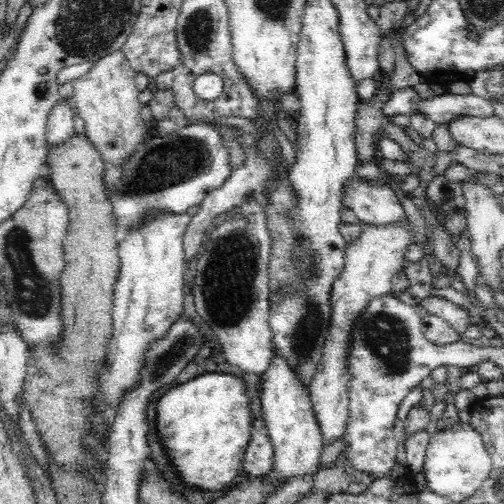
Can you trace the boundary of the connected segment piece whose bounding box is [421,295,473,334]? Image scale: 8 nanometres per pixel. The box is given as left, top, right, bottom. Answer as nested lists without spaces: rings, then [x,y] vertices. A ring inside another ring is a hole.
[[[430,295],[422,300],[421,305],[426,308],[428,313],[446,321],[459,334],[463,334],[473,326],[463,307],[452,303],[452,301]]]

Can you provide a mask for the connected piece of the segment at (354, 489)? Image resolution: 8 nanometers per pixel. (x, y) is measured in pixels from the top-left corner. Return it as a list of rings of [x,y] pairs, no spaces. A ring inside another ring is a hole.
[[[342,452],[332,468],[320,469],[316,473],[311,492],[321,492],[324,496],[340,492],[364,494],[372,480],[373,477],[365,472],[362,472],[362,475],[355,472]]]

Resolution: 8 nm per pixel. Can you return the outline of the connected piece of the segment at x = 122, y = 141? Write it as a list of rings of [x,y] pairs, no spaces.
[[[117,50],[95,61],[80,78],[71,80],[73,86],[73,102],[76,113],[84,121],[86,137],[101,154],[102,160],[107,164],[124,166],[124,161],[138,150],[138,146],[144,143],[148,132],[147,125],[141,117],[142,104],[138,100],[139,91],[136,89],[136,71],[130,66],[126,55]]]

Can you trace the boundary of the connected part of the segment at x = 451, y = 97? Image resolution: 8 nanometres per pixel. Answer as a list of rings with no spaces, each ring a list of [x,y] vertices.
[[[446,92],[441,95],[424,95],[422,102],[416,105],[414,113],[428,117],[432,123],[450,124],[452,120],[462,116],[476,116],[490,118],[495,115],[494,106],[490,100],[474,93],[452,94]]]

